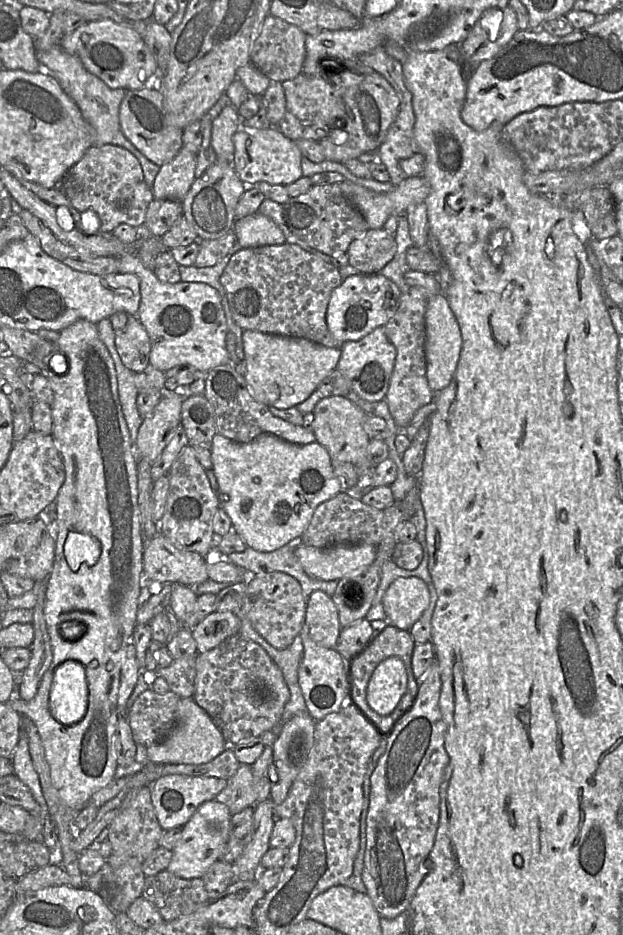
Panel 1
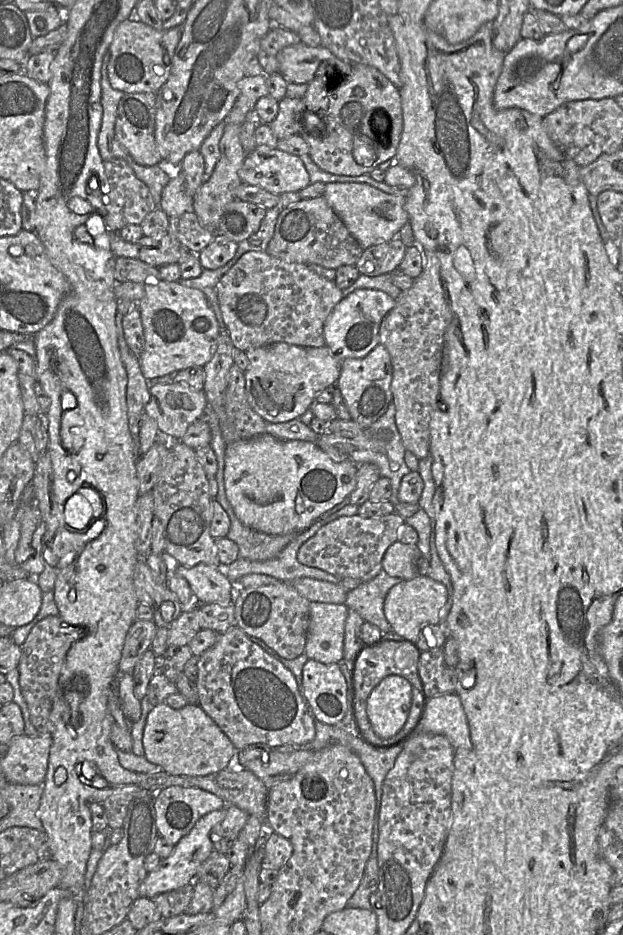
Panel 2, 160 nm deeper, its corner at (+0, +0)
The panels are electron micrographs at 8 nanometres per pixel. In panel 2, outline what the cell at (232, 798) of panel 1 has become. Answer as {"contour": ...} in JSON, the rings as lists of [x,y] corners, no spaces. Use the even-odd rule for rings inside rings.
{"contour":[[[225,805],[224,809],[226,814],[223,821],[212,829],[212,844],[213,851],[227,855],[243,830],[249,815],[233,805]]]}

